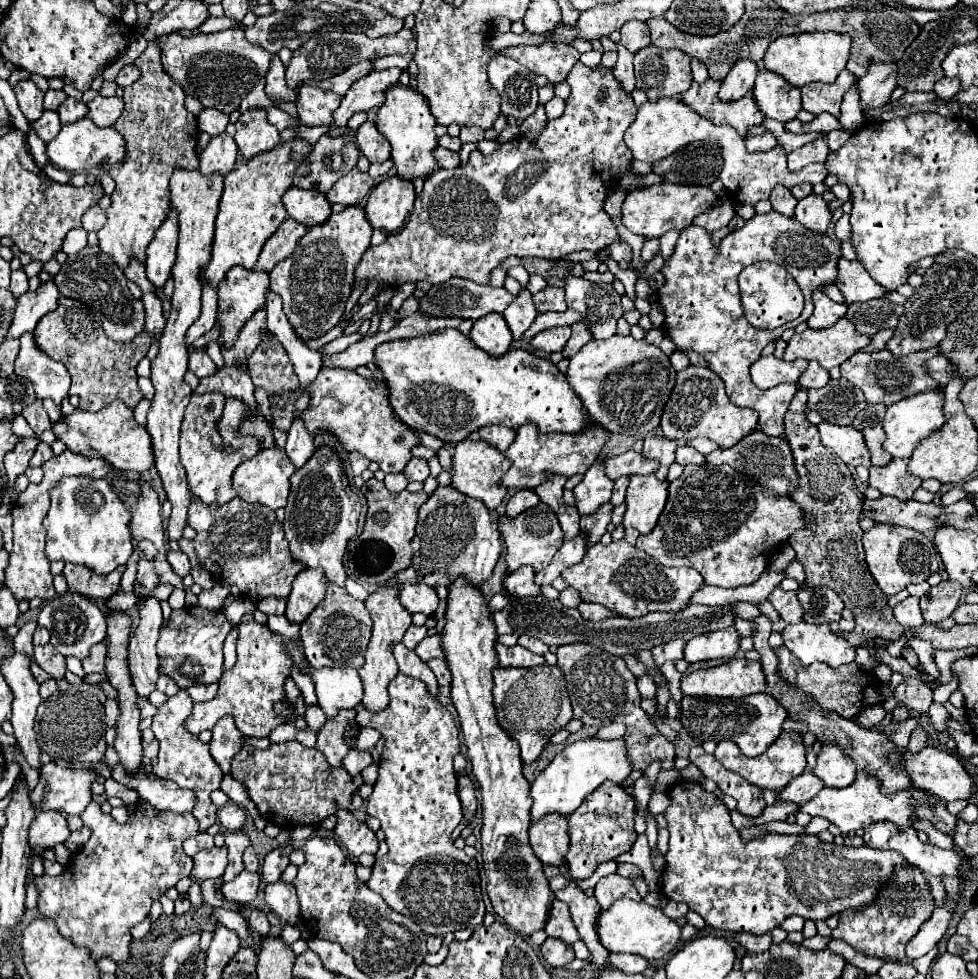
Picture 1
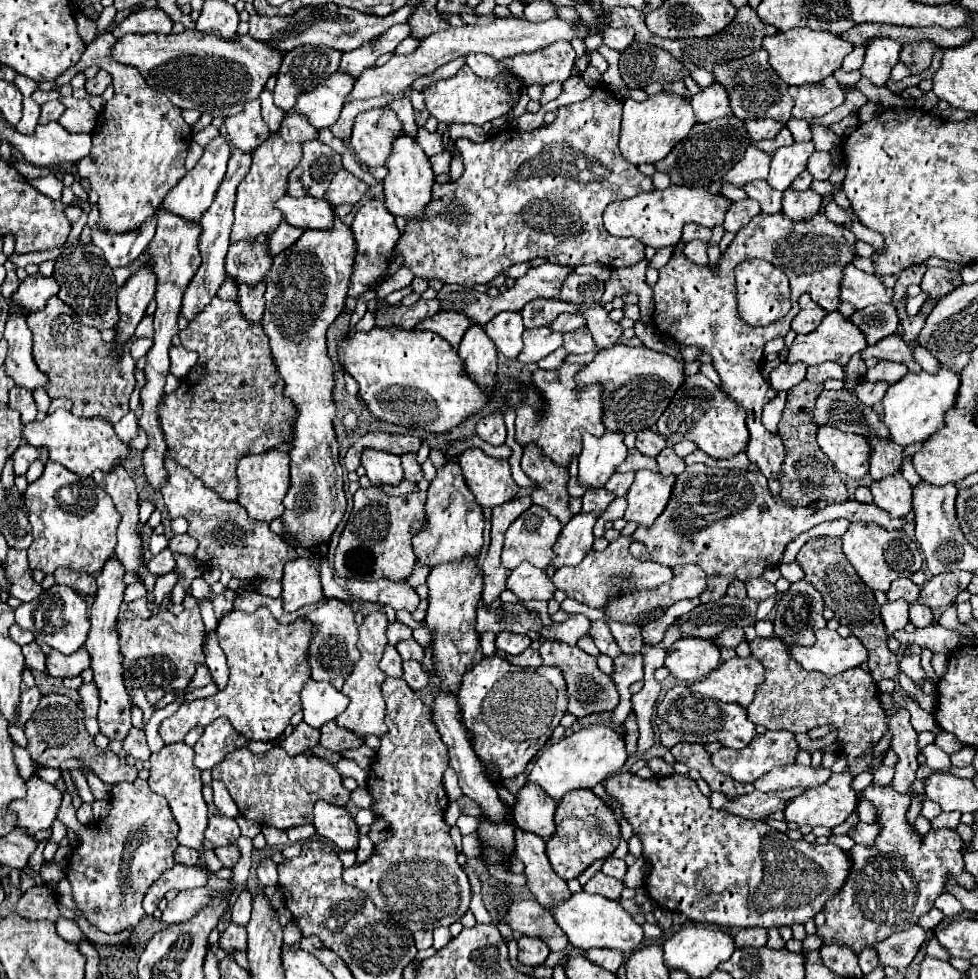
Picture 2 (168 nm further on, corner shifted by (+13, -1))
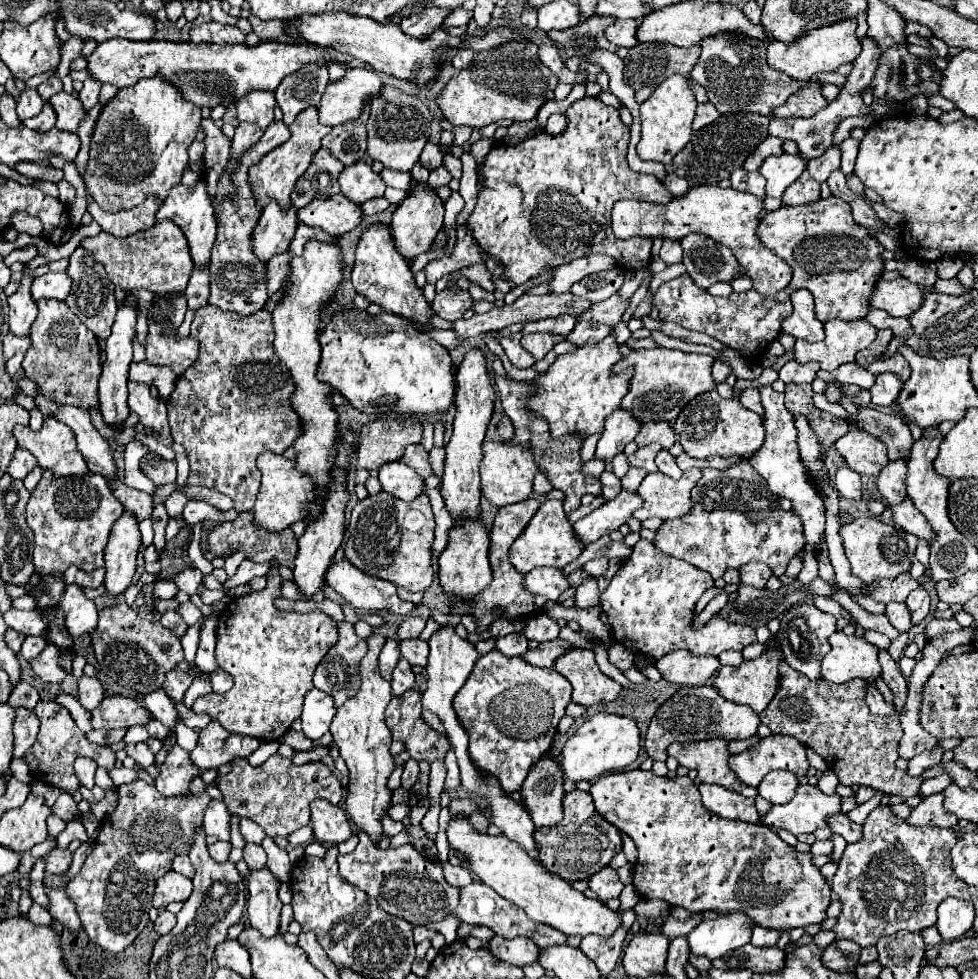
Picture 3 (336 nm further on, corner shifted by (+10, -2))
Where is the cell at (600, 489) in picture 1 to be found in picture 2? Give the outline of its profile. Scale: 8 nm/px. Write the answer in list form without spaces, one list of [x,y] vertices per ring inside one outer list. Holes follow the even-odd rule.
[[[605,432],[601,438],[583,436],[583,450],[579,456],[579,484],[587,490],[603,488],[615,466],[627,456],[621,432]]]

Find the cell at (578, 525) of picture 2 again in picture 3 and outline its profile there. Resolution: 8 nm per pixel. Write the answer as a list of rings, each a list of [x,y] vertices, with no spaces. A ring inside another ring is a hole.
[[[622,489],[616,499],[606,501],[602,507],[598,507],[596,511],[592,511],[584,519],[580,519],[574,525],[574,531],[580,537],[580,541],[592,543],[592,541],[600,539],[602,535],[616,531],[640,507],[642,507],[642,499],[638,497],[638,493],[630,493],[630,491]]]

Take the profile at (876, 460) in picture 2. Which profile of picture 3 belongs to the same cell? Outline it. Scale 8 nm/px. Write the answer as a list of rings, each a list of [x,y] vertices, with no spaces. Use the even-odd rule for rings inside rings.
[[[904,459],[890,461],[880,471],[876,485],[888,505],[902,503],[908,497],[906,495],[906,461]]]

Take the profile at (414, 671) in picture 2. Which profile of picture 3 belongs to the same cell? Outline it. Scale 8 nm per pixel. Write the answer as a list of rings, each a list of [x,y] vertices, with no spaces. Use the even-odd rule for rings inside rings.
[[[400,659],[394,667],[394,679],[392,679],[392,695],[402,695],[404,691],[414,687],[414,673],[406,659]]]

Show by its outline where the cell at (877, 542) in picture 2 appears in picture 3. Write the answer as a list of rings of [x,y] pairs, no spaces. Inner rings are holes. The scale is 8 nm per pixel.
[[[858,517],[840,529],[842,545],[846,557],[852,563],[852,575],[862,579],[864,583],[872,583],[878,579],[894,579],[900,573],[906,573],[912,563],[912,555],[918,545],[918,537],[898,529],[892,523],[882,523],[876,517]]]

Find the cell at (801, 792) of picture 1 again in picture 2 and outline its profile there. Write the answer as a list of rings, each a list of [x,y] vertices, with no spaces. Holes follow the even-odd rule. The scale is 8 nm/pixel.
[[[789,788],[789,792],[767,792],[767,794],[753,790],[751,794],[739,796],[733,802],[727,800],[725,794],[713,792],[709,800],[711,800],[713,808],[721,808],[721,810],[727,810],[731,814],[737,814],[737,816],[743,816],[749,820],[763,820],[769,814],[787,806],[795,796],[799,796],[804,790],[803,788],[795,788],[795,790]]]

